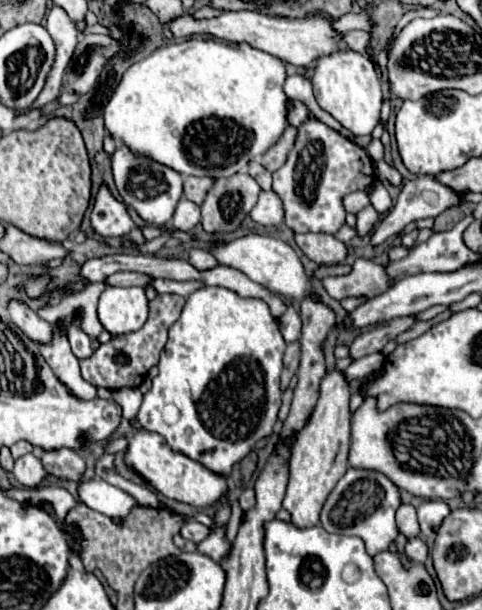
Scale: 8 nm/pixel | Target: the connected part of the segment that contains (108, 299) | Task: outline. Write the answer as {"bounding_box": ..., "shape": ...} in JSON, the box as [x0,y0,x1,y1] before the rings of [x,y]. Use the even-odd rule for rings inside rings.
{"bounding_box":[98,287,148,335],"shape":[[[106,287],[98,301],[98,317],[112,335],[138,331],[148,319],[148,299],[142,287]]]}

